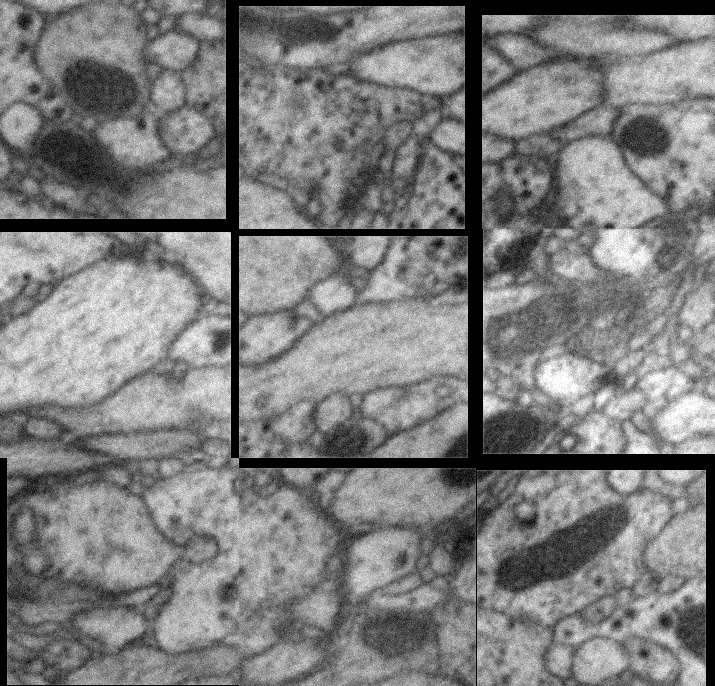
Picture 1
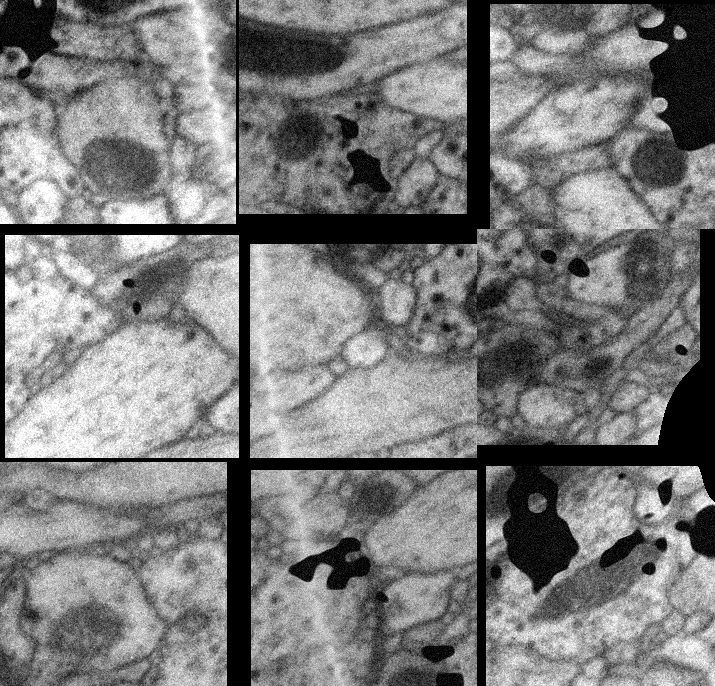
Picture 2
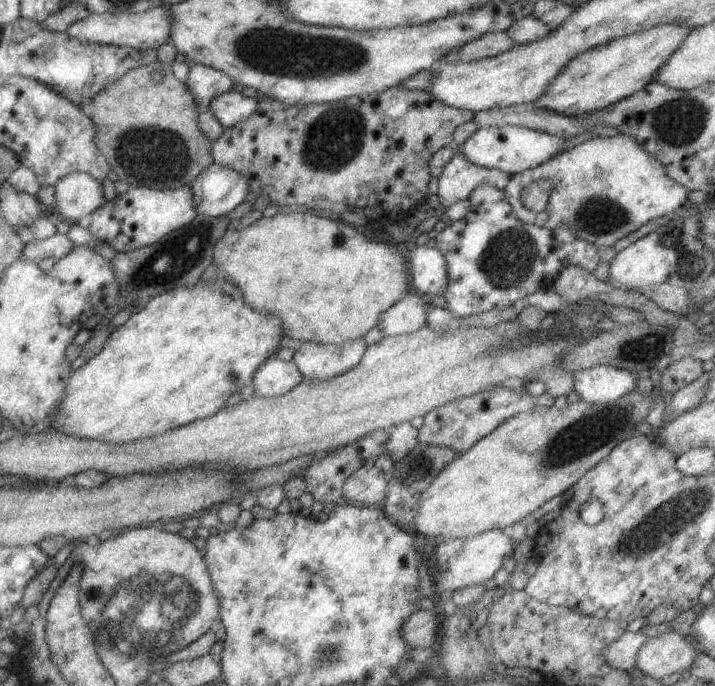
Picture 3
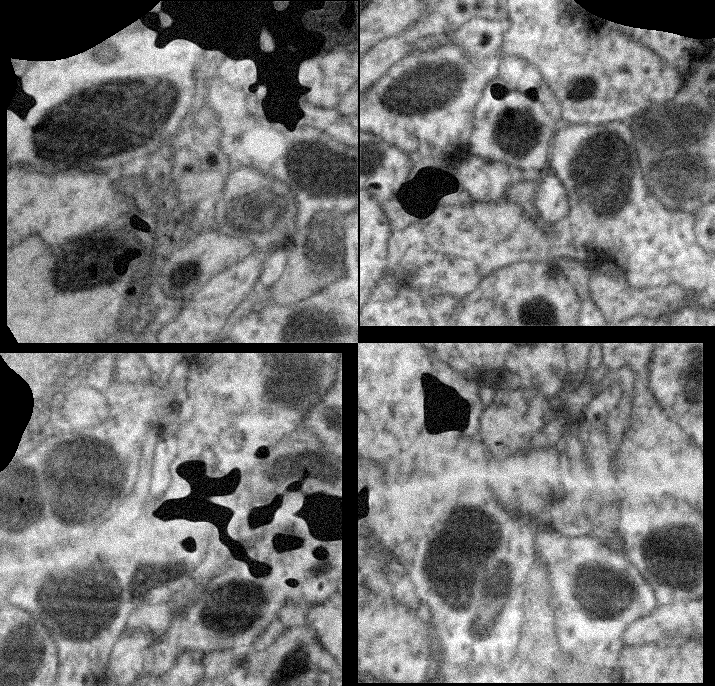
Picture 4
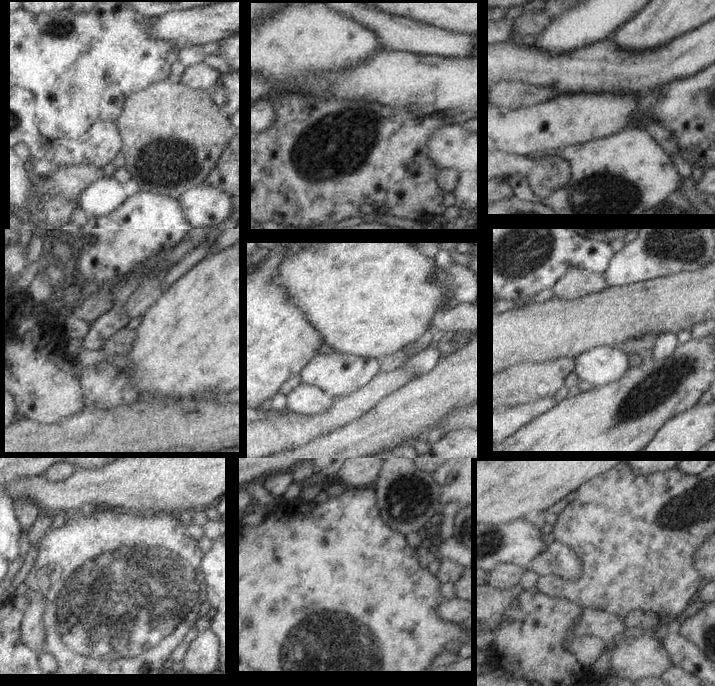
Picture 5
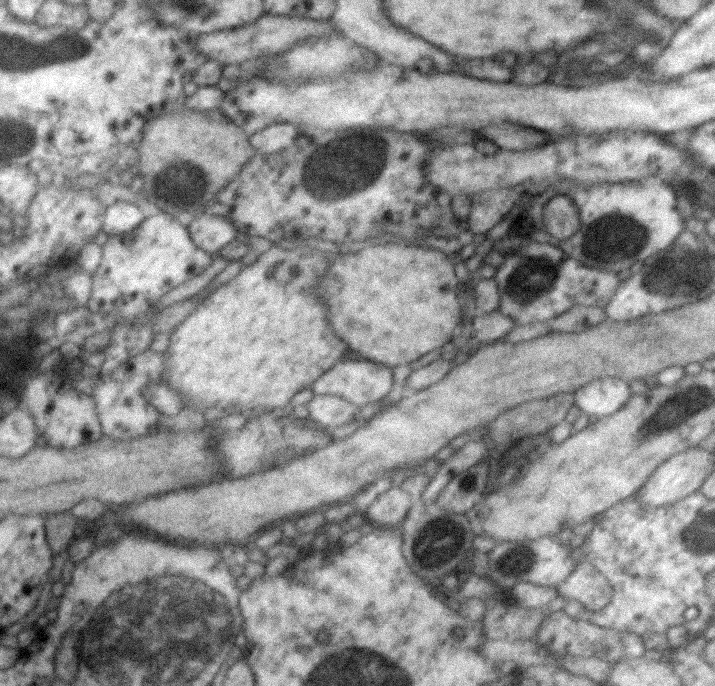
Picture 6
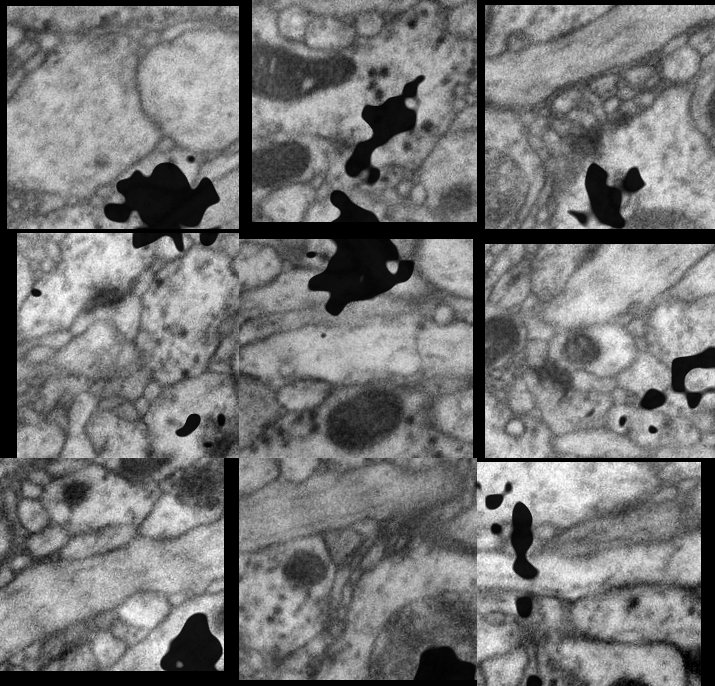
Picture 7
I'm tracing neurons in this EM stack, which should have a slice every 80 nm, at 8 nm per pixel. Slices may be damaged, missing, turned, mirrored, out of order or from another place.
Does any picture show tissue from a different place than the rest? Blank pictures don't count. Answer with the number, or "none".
4

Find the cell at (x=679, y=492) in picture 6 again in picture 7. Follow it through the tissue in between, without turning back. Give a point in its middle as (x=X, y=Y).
(x=714, y=272)

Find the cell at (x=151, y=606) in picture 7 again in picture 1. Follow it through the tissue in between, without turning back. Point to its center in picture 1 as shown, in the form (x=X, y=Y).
(x=565, y=378)

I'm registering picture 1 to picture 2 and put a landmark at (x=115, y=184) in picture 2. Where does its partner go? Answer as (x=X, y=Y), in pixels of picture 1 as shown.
(x=101, y=111)

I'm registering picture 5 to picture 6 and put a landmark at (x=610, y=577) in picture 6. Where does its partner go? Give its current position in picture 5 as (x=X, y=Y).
(x=591, y=553)

